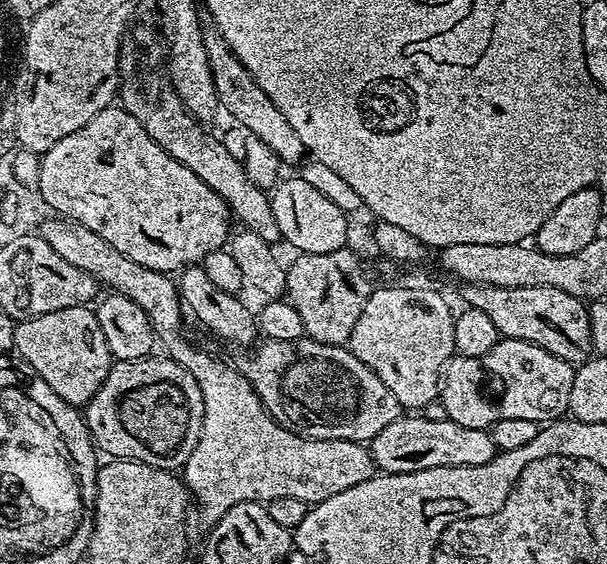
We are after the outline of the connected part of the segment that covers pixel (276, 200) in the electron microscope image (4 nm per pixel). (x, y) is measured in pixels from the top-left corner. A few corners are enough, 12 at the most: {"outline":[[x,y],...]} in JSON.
{"outline":[[293,176],[272,189],[281,239],[298,253],[346,247],[349,220]]}

